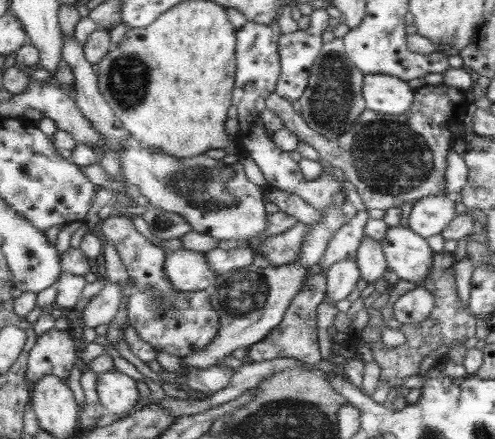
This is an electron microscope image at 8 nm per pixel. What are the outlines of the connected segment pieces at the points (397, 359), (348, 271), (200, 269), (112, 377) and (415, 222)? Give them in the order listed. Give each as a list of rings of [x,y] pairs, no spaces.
[[[443,249],[439,253],[434,253],[433,259],[432,272],[430,272],[430,276],[424,280],[424,284],[422,284],[422,286],[426,287],[426,290],[434,296],[434,309],[428,318],[413,325],[399,325],[394,323],[394,304],[396,304],[396,300],[398,300],[402,294],[406,294],[411,287],[411,285],[408,285],[402,279],[390,287],[388,291],[388,302],[379,310],[382,313],[386,327],[391,330],[399,330],[401,334],[404,334],[405,345],[403,348],[389,348],[385,346],[381,341],[380,329],[371,326],[364,328],[359,337],[354,337],[353,339],[348,338],[347,345],[354,344],[361,347],[364,342],[372,344],[374,359],[382,369],[381,380],[390,382],[390,387],[392,388],[404,386],[402,381],[405,377],[418,375],[422,360],[432,354],[432,352],[437,351],[439,347],[464,345],[467,340],[476,335],[477,320],[467,309],[464,309],[460,297],[458,297],[458,293],[455,292],[453,264],[455,264],[456,261],[453,252]]]
[[[344,259],[334,262],[326,271],[326,300],[333,302],[346,299],[352,290],[356,289],[356,282],[360,280],[361,272],[356,259]]]
[[[189,248],[167,252],[166,272],[176,291],[206,291],[216,282],[216,272],[202,252]]]
[[[118,367],[105,374],[101,374],[99,383],[99,392],[104,406],[109,409],[111,414],[130,414],[132,408],[136,408],[138,404],[145,403],[138,388],[138,380],[125,372],[120,372]]]
[[[425,196],[413,203],[409,228],[426,239],[440,234],[456,215],[456,204],[449,196]]]

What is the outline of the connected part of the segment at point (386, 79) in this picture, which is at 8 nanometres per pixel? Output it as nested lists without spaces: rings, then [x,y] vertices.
[[[384,74],[364,75],[362,92],[366,109],[388,115],[403,114],[414,100],[407,81]]]

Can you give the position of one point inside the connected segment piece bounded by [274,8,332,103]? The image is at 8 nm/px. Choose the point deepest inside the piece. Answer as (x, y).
(298, 50)

